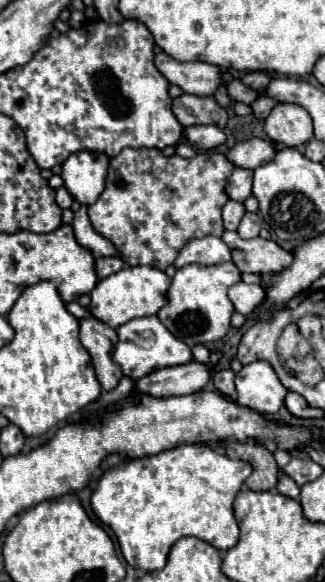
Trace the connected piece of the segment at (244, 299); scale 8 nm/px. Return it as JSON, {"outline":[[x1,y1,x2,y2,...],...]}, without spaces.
{"outline":[[237,283,229,289,229,299,241,315,251,315,265,299,265,289,261,285]]}

